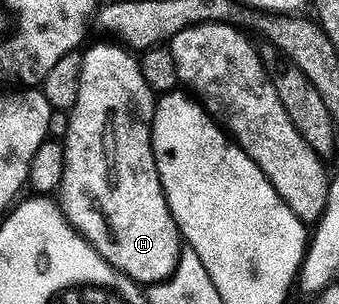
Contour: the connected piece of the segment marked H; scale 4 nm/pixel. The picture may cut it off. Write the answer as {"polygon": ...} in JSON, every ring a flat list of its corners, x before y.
{"polygon":[[121,43,87,48,80,75,80,91,70,113,70,130,64,144,66,162,60,190,62,213,83,239,116,272,149,287,170,279,181,259,184,242,176,219,168,207,154,154,154,106,156,95,144,83,141,60]]}

